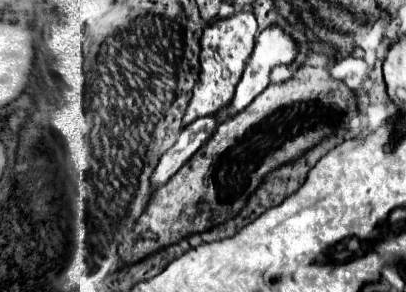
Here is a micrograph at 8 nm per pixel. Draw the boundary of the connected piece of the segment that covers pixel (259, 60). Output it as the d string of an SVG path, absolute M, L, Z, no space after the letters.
M276 24L264 28L264 30L258 34L256 40L258 40L258 42L256 42L256 46L254 46L254 52L252 52L252 56L250 56L250 60L248 60L248 64L246 64L246 68L244 68L244 74L242 74L242 78L240 78L240 82L238 82L238 90L236 90L236 94L234 94L234 104L230 104L230 108L226 108L224 114L220 114L222 122L224 122L226 118L234 116L236 112L244 110L244 108L270 84L270 72L272 72L276 66L290 66L290 64L294 64L294 60L296 60L296 56L298 56L298 44L296 44L296 40L294 40L292 36L288 36L288 34L286 34L280 26L276 26Z

